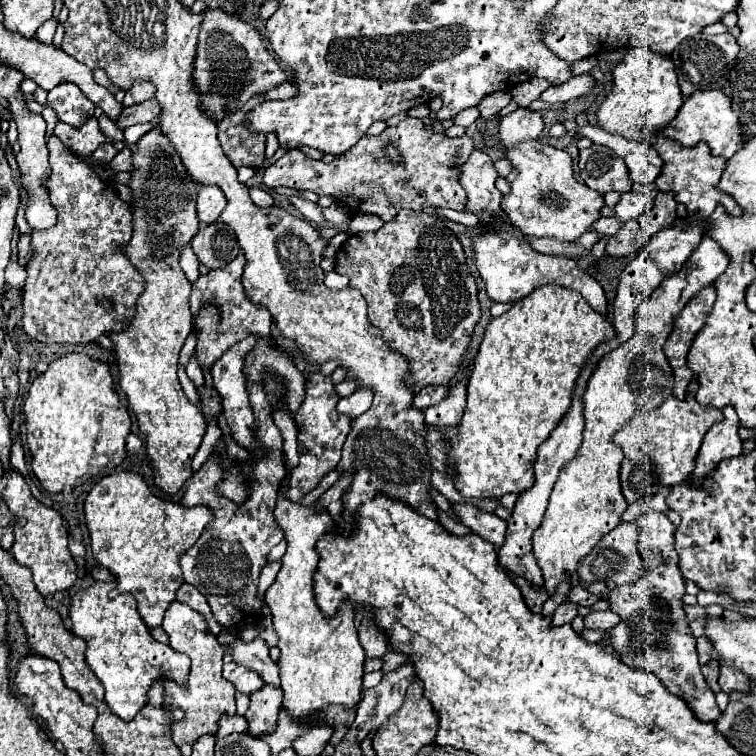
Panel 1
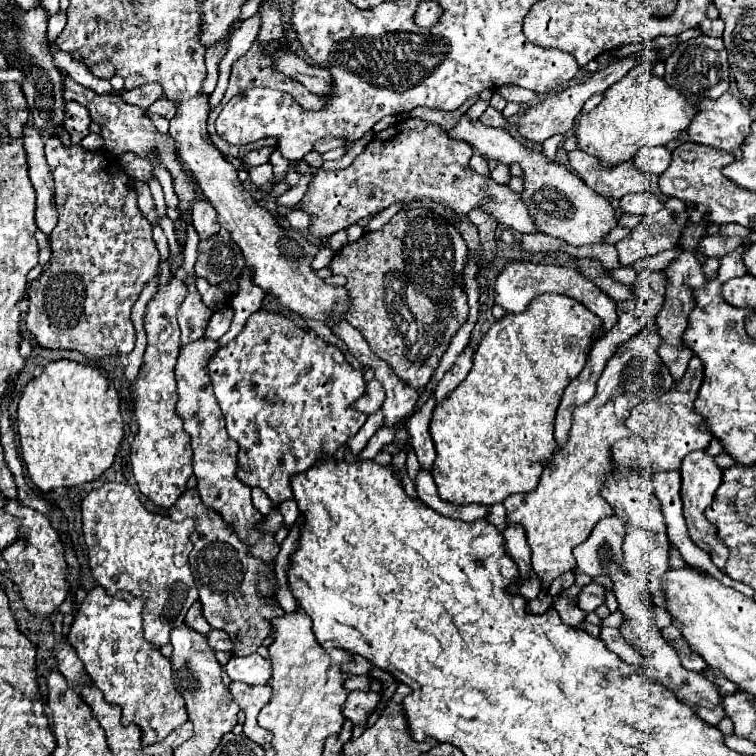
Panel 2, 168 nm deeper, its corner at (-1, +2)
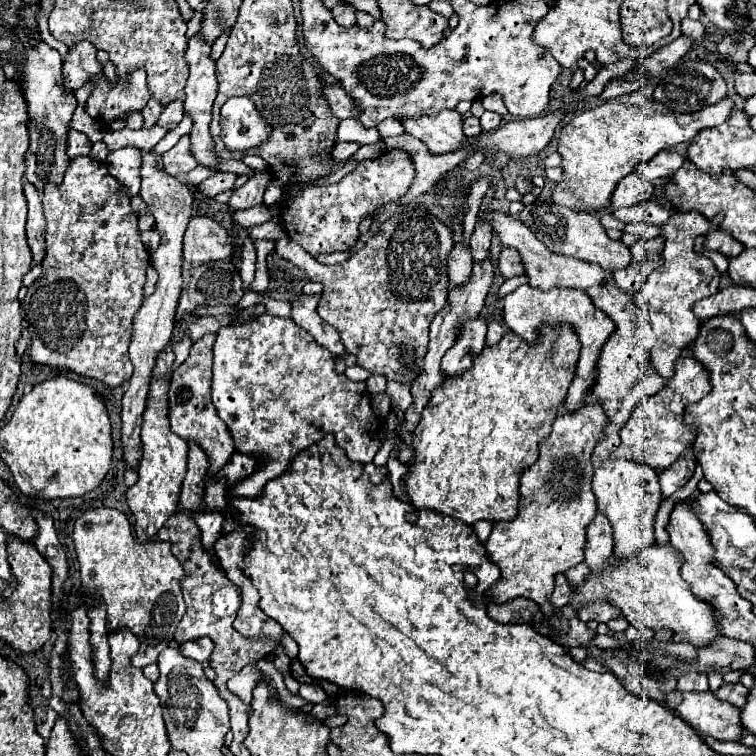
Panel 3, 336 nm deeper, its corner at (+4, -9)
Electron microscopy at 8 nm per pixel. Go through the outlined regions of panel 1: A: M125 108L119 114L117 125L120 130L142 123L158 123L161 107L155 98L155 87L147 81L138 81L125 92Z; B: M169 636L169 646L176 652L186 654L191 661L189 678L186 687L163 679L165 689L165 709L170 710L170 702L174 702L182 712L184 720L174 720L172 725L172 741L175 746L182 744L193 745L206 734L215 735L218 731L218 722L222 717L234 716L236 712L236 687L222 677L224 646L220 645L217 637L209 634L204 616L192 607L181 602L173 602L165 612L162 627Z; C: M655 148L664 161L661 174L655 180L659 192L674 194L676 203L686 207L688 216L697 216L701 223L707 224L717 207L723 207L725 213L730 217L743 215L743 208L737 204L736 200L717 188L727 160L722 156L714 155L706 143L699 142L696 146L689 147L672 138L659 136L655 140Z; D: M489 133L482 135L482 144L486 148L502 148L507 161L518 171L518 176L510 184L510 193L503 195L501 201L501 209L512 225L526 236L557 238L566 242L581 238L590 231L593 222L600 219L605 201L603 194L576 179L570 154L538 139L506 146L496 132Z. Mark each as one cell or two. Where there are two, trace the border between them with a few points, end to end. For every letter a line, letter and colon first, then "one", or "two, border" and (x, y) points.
A: two, border (154, 97), (139, 101), (125, 107)
B: one
C: one
D: one

